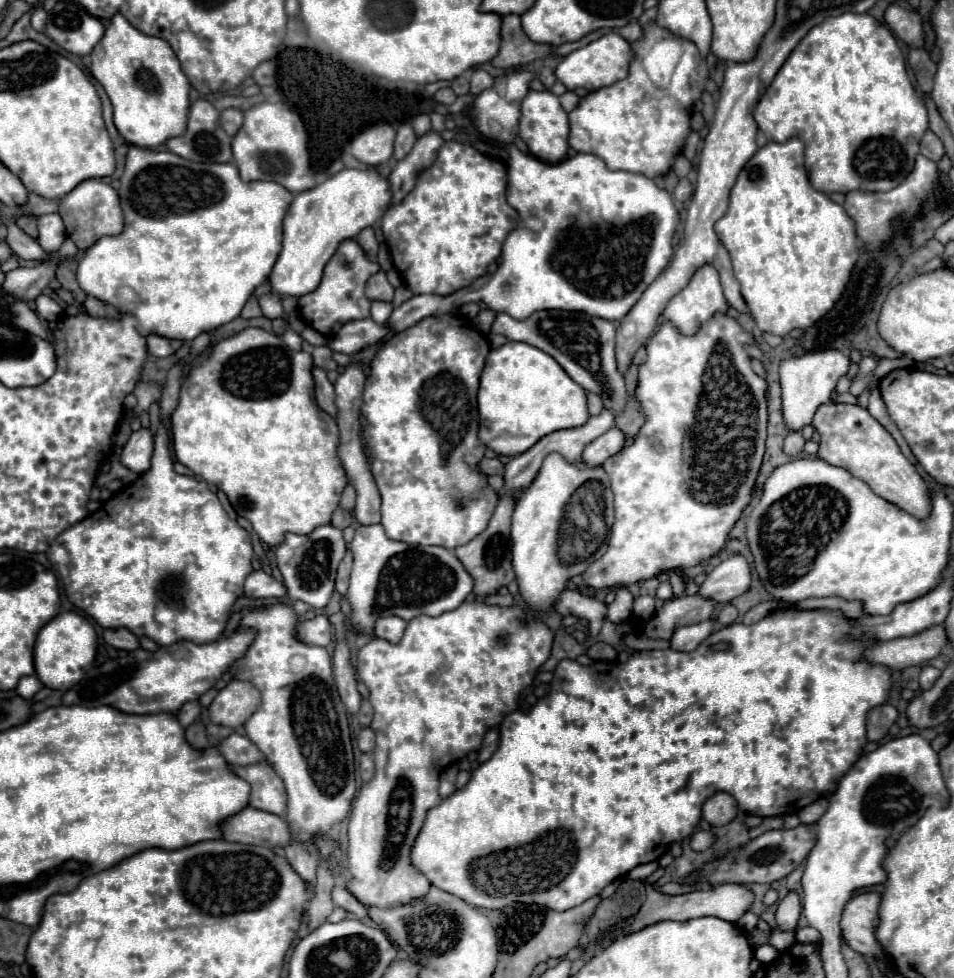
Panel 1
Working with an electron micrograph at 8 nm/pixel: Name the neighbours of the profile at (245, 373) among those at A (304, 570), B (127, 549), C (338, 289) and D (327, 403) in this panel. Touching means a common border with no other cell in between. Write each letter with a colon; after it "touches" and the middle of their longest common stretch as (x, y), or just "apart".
A: touches (300, 533)
B: touches (204, 481)
C: apart
D: touches (315, 397)

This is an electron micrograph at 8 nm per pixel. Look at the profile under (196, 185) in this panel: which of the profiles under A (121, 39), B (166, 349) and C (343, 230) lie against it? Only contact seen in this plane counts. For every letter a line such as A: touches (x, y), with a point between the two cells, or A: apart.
A: touches (145, 147)
B: touches (166, 337)
C: touches (281, 238)

